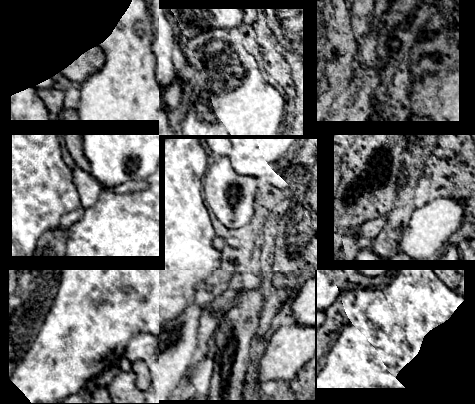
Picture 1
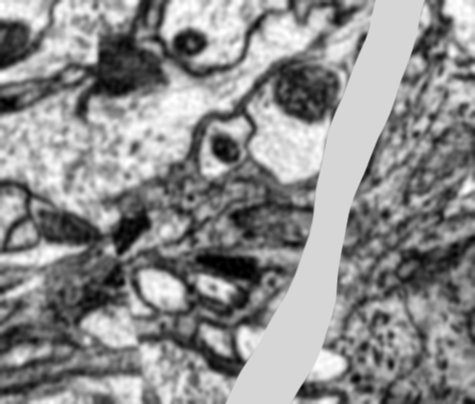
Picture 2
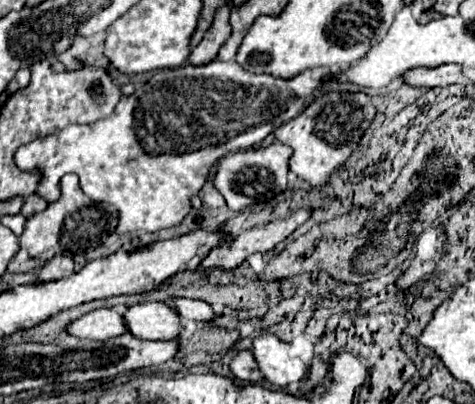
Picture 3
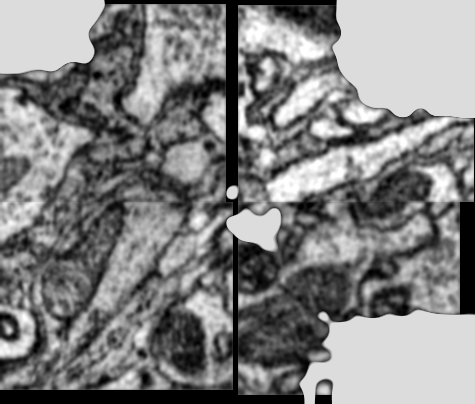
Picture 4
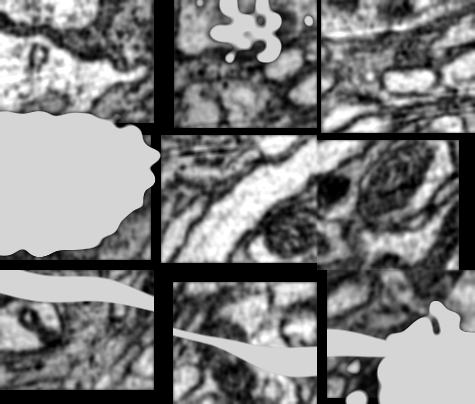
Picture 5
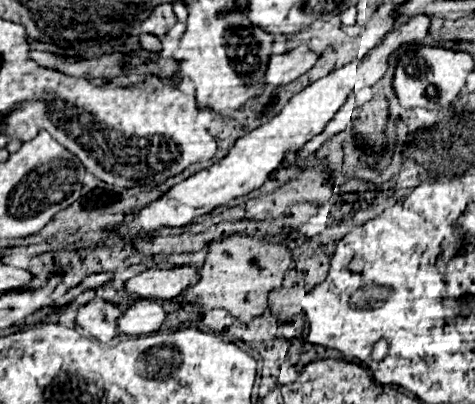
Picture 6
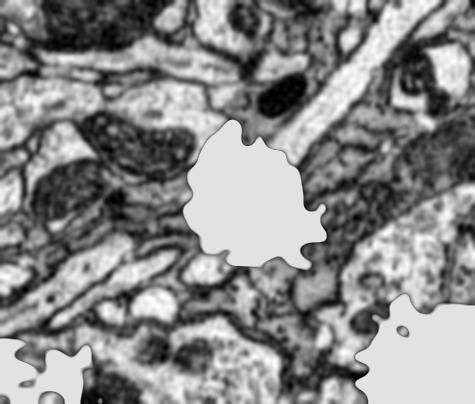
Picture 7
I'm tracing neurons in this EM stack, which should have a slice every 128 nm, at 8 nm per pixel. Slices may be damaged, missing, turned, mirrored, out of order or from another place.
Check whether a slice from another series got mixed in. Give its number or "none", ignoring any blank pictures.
none

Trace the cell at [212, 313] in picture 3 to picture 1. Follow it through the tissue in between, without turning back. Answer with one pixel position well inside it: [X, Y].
[373, 227]

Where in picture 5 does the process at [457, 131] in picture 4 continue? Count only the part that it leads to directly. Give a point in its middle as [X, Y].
[473, 72]

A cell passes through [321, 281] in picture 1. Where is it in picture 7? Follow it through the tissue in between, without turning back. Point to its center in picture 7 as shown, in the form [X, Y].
[8, 280]

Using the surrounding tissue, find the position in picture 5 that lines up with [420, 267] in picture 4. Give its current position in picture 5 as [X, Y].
[438, 254]

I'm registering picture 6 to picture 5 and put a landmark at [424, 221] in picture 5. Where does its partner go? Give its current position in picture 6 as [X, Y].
[21, 141]

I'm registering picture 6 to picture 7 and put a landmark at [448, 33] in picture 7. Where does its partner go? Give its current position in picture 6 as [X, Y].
[437, 20]

